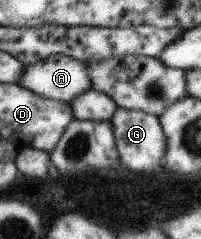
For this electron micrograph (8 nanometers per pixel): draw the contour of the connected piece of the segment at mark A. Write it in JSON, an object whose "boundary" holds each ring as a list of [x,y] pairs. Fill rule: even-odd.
{"boundary":[[[63,54],[31,64],[17,84],[35,94],[68,103],[93,89],[89,66]]]}

